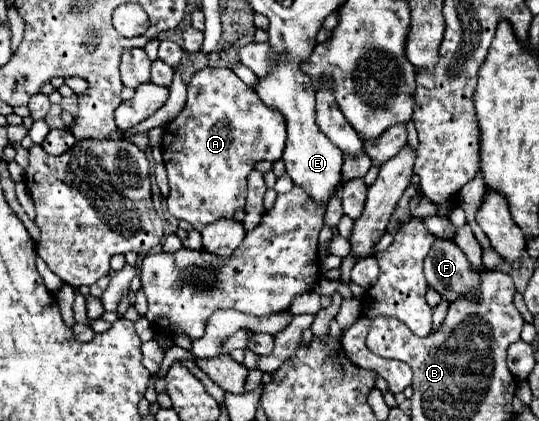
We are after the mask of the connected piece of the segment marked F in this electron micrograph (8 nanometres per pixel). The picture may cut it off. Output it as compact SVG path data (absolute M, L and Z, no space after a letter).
M434 238L424 260L424 274L428 286L436 288L450 302L458 296L476 294L480 284L478 272L474 272L466 254L452 238Z

